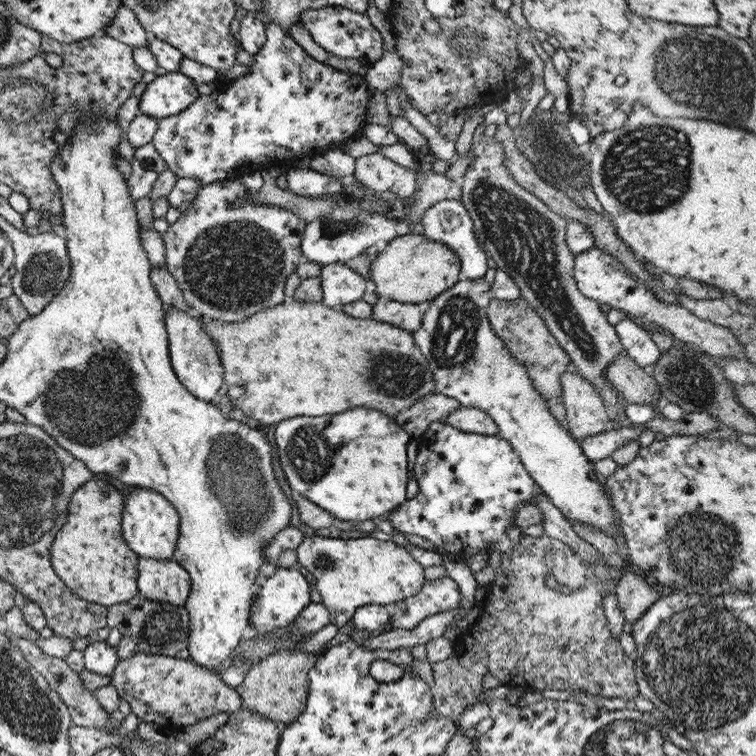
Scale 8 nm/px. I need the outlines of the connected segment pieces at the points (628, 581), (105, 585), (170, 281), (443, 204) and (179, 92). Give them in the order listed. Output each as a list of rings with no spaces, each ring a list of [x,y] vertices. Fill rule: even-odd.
[[[630,567],[624,571],[614,589],[619,610],[629,624],[637,620],[659,596],[643,578]]]
[[[107,479],[89,480],[71,495],[67,522],[51,542],[49,561],[54,574],[79,599],[110,607],[138,595],[137,554],[127,548],[120,532],[124,491]]]
[[[151,268],[148,275],[164,308],[183,310],[187,313],[192,312],[181,294],[182,290],[179,289],[176,280],[167,272],[167,269]]]
[[[440,200],[429,206],[422,213],[422,218],[419,219],[420,231],[418,234],[425,235],[433,241],[439,241],[443,245],[449,247],[457,257],[459,257],[459,276],[458,280],[477,280],[485,274],[487,270],[487,256],[483,249],[479,247],[479,242],[474,235],[472,220],[469,218],[463,204],[457,200]]]
[[[179,72],[157,76],[149,82],[139,100],[139,113],[161,120],[180,114],[200,96],[196,84]]]

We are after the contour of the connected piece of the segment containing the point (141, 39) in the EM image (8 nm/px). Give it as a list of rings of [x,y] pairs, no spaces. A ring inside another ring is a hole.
[[[121,2],[115,9],[113,19],[109,21],[109,25],[105,26],[103,35],[131,48],[147,47],[148,34],[135,18],[135,14]]]

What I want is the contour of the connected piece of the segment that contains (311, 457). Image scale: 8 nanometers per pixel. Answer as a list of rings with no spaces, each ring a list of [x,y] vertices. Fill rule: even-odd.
[[[349,408],[331,416],[286,418],[276,422],[273,434],[289,487],[339,520],[376,520],[406,499],[405,448],[411,436],[377,410]]]

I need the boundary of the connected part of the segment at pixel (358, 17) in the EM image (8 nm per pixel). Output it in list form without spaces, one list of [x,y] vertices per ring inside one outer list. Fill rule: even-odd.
[[[325,6],[319,10],[303,10],[299,23],[325,52],[339,59],[356,58],[361,62],[373,62],[382,56],[382,39],[365,14],[359,14],[340,6]]]

